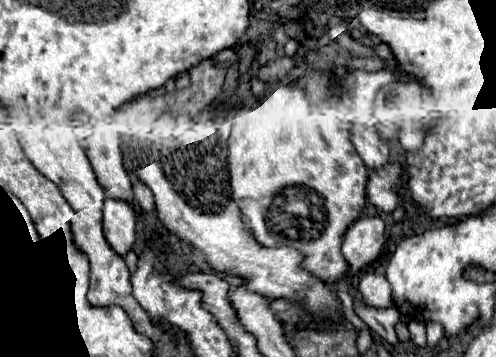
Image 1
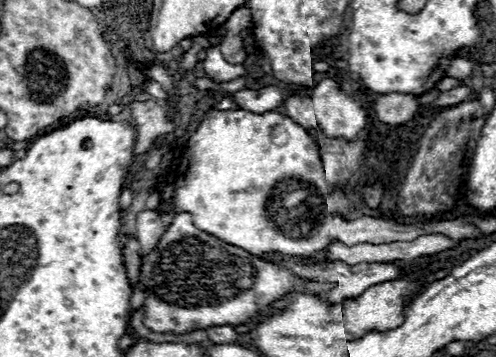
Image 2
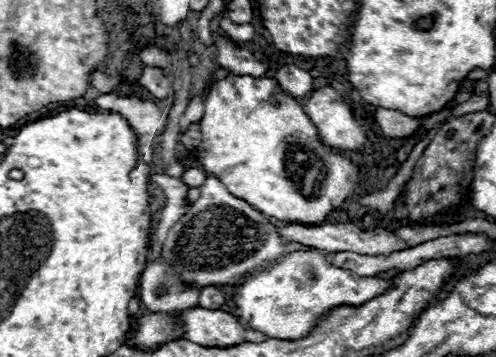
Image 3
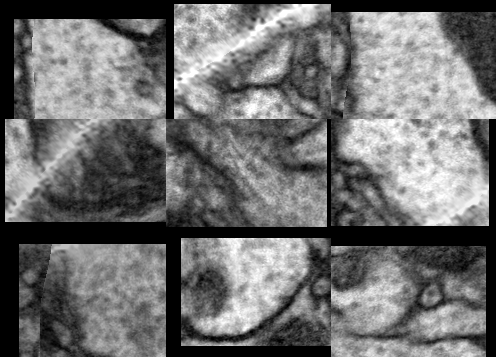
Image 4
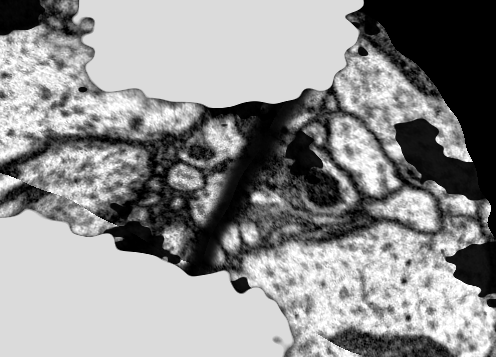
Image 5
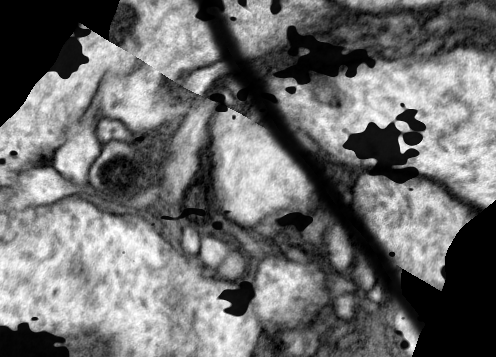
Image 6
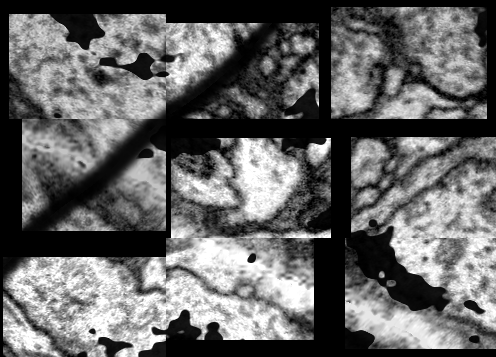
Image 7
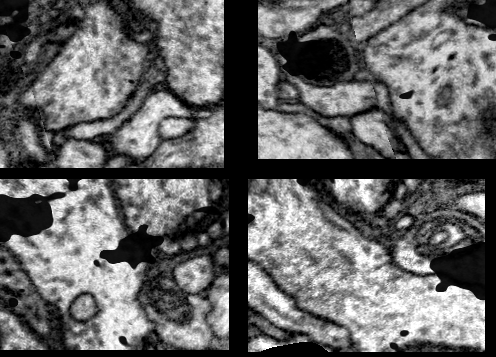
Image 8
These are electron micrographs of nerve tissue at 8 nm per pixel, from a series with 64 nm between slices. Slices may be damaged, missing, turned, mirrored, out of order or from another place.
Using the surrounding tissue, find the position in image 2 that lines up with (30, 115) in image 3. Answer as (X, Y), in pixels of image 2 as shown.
(49, 123)

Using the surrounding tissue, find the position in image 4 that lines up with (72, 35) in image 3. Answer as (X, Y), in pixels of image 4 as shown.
(91, 295)

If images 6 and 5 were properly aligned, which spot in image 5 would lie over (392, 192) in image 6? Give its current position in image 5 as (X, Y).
(105, 159)

